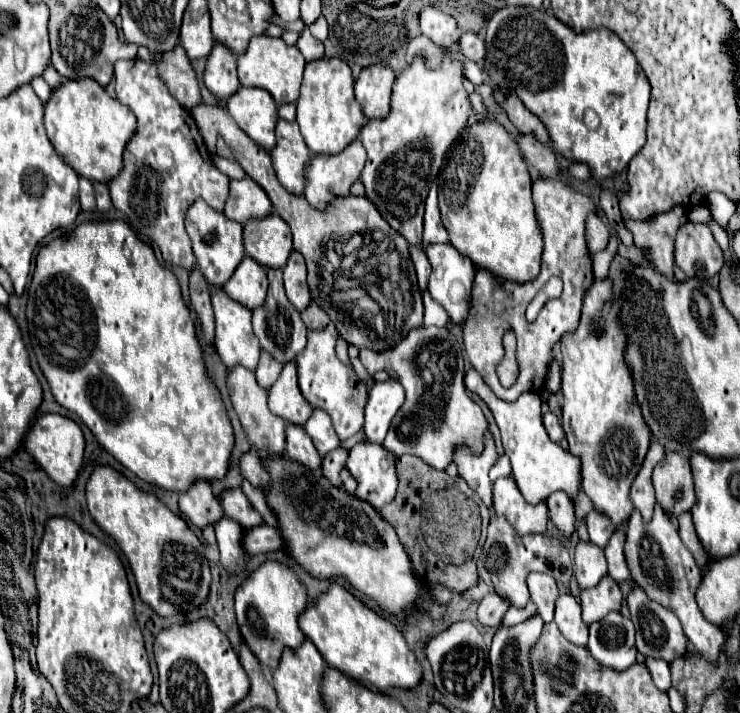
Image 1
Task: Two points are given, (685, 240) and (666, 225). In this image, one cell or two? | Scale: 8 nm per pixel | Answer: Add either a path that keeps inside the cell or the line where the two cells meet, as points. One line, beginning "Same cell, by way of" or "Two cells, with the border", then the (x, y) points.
Two cells, with the border (674, 265), (674, 239), (678, 227), (681, 227), (682, 223), (688, 221)

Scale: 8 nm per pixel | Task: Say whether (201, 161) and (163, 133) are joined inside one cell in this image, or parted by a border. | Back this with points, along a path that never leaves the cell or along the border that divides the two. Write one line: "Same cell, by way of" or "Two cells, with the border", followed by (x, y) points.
Same cell, by way of (179, 150)

